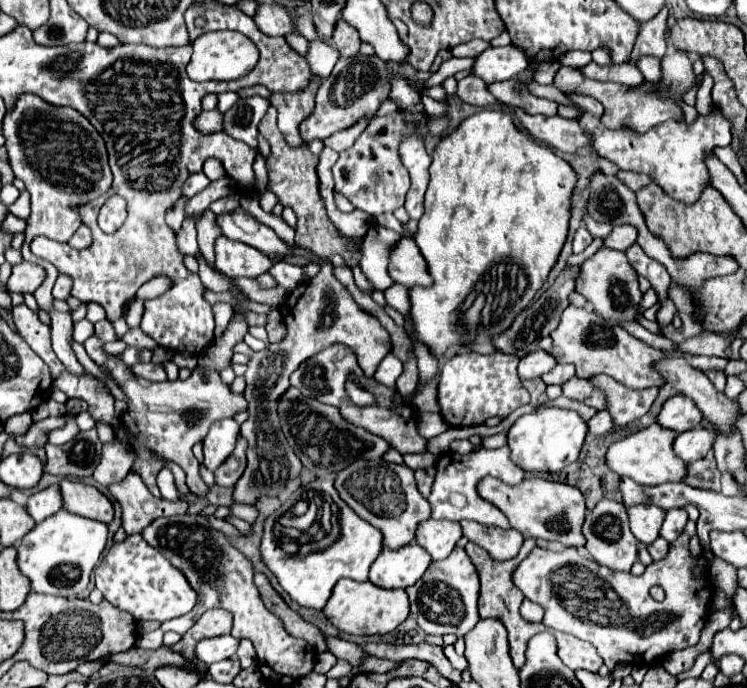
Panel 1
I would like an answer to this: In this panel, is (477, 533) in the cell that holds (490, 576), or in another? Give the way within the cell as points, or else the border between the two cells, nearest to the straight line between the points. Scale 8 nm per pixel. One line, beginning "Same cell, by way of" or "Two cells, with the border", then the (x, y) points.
Two cells, with the border (470, 542), (483, 547), (493, 559), (506, 561), (519, 554), (524, 538)

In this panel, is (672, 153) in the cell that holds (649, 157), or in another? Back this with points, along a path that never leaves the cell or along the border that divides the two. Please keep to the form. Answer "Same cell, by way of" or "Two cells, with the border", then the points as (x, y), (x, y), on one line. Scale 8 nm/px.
Same cell, by way of (660, 158)

